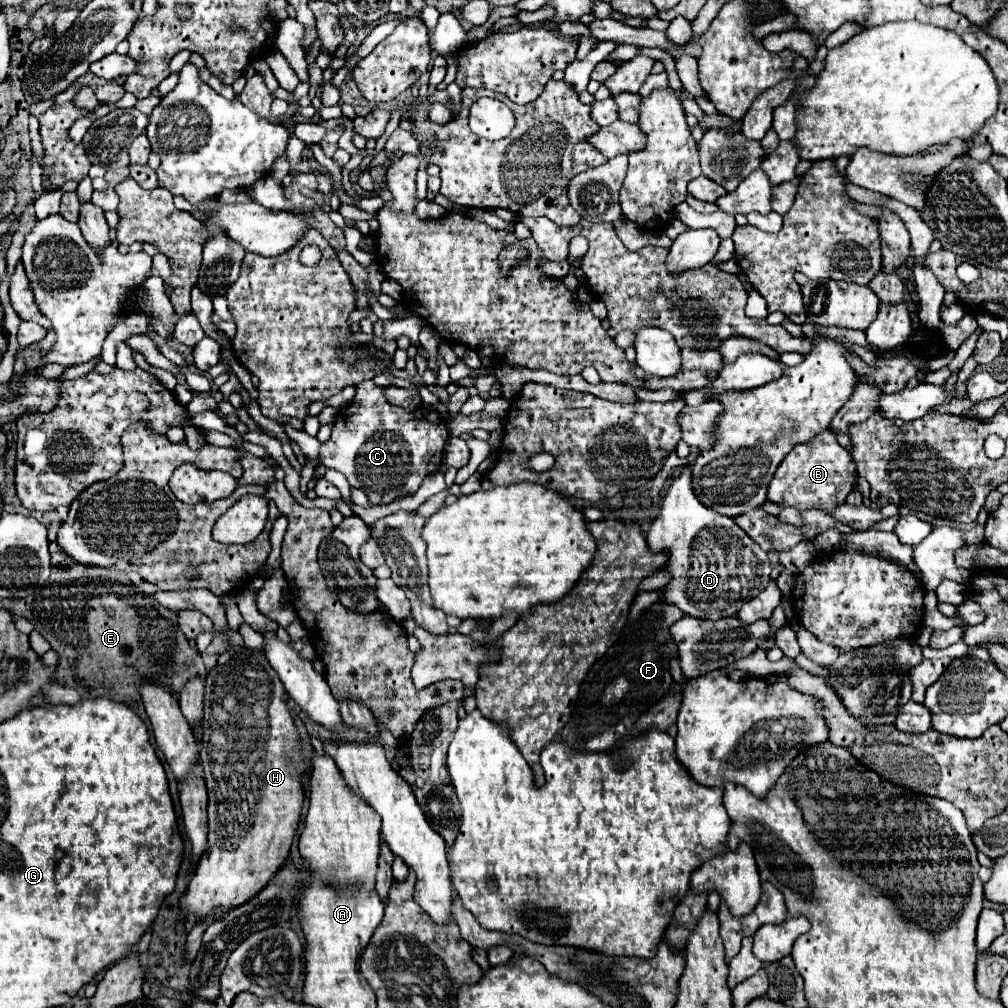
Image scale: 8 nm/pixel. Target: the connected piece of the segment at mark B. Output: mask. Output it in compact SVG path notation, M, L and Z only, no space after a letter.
M826 429L824 433L818 433L810 443L796 445L782 459L782 465L776 469L768 485L768 499L784 507L830 511L834 509L834 505L846 501L848 493L854 489L856 479L858 473L854 459L842 445L838 445L836 435Z

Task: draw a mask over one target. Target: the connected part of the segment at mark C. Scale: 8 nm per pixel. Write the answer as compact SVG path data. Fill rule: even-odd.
M374 381L356 385L356 397L338 411L332 437L320 447L326 467L340 471L348 483L362 489L370 505L384 505L400 495L414 493L428 473L442 463L448 431L436 409L400 409L384 399Z

